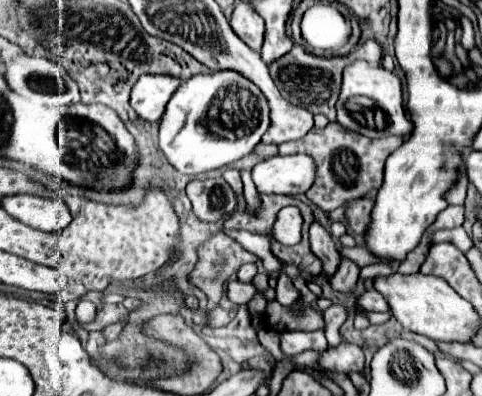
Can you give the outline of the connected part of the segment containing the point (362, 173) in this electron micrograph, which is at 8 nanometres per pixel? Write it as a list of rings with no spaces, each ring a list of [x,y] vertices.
[[[331,122],[327,124],[327,128],[311,128],[309,134],[301,140],[279,144],[279,154],[309,154],[317,162],[317,178],[305,194],[321,210],[329,212],[345,206],[351,200],[367,196],[367,192],[371,190],[377,190],[383,184],[383,168],[387,156],[401,144],[401,136],[385,136],[373,140],[347,130],[337,122]]]

